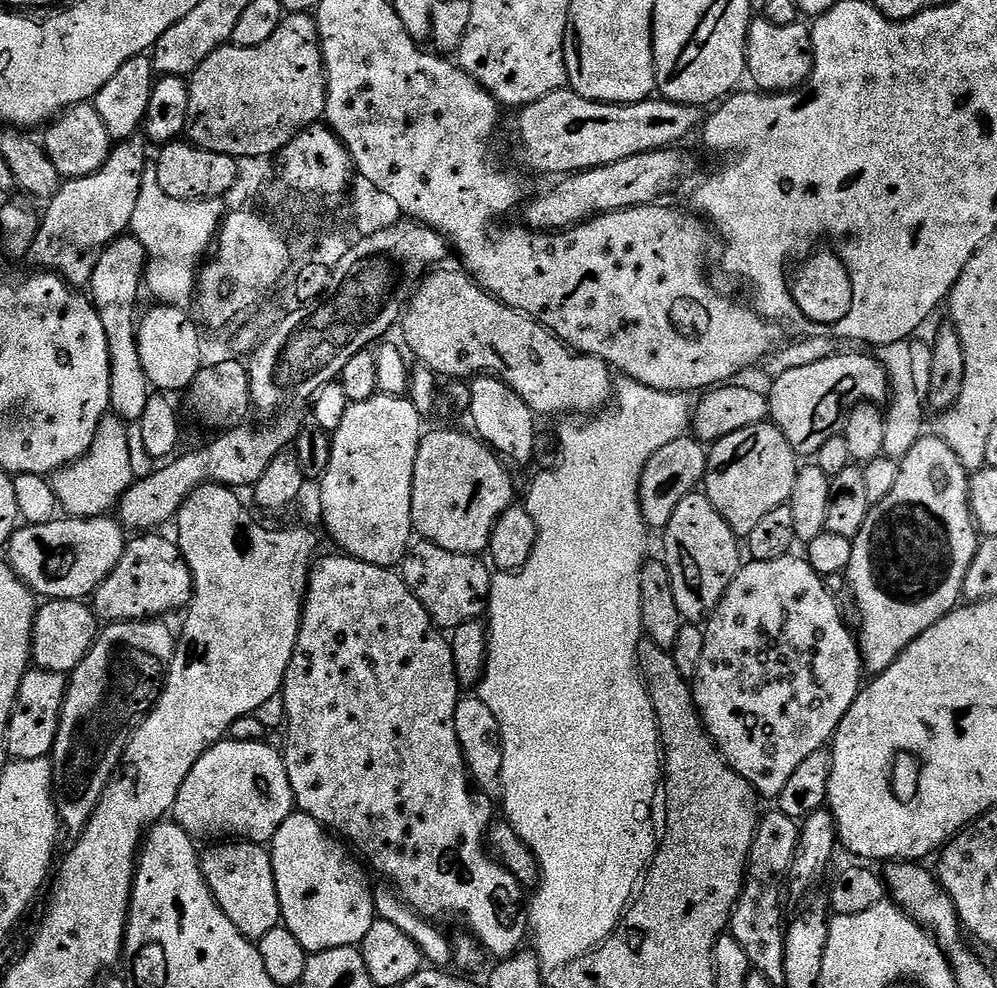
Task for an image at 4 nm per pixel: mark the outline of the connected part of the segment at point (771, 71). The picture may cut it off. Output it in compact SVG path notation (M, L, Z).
M763 18L753 19L748 26L748 58L746 72L757 89L764 94L790 92L805 84L812 72L812 34L809 25L797 22L778 26Z

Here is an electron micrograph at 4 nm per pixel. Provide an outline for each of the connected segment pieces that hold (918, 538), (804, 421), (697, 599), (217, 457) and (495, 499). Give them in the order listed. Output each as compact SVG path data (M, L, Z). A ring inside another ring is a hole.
M925 434L921 436L920 441L912 447L910 454L906 454L904 459L899 461L900 473L898 482L894 482L894 490L882 498L882 502L873 504L866 522L862 522L862 530L858 530L856 539L852 541L852 553L850 554L850 566L846 573L846 588L851 592L857 602L858 620L861 621L860 632L858 628L858 643L860 645L860 655L864 662L864 667L869 673L879 674L884 672L930 626L937 624L947 612L952 611L961 603L964 583L966 582L966 570L970 570L970 562L974 562L974 554L978 550L981 537L978 535L978 529L975 520L972 518L972 507L968 497L968 481L970 473L958 462L958 454L950 450L950 446L939 435Z
M844 352L841 356L828 356L814 361L810 366L798 366L798 370L790 370L782 374L782 378L771 381L772 392L767 393L768 415L771 423L790 442L797 457L812 458L830 438L841 435L842 421L845 419L846 410L851 410L858 404L883 405L890 396L890 381L886 370L875 355L863 356L860 352Z
M700 490L691 492L686 498L682 498L682 502L678 502L678 507L675 508L670 522L662 530L662 536L664 536L662 562L667 566L672 579L674 602L678 602L681 617L688 622L707 621L718 606L718 602L722 602L730 582L734 582L734 578L740 572L742 567L741 541L734 534L734 530L730 530L726 518L722 518L722 514L718 514L718 510L714 510L712 503Z
M292 414L277 415L273 424L256 428L253 432L248 426L231 428L217 435L213 444L208 444L197 452L188 452L185 456L177 455L163 465L165 468L157 467L143 478L137 479L125 490L124 497L119 502L118 519L121 525L125 529L136 528L132 530L148 534L159 529L156 527L167 520L168 523L175 521L180 507L199 484L222 484L233 490L251 489L258 482L258 478L266 474L266 466L270 466L278 453L285 451L299 434L301 421L298 422L288 415Z
M444 428L441 432L425 431L420 437L420 445L418 446L418 458L414 462L414 482L412 483L412 526L417 537L423 538L427 543L437 544L442 546L442 550L450 550L458 554L466 554L467 556L474 556L477 554L484 554L489 551L489 544L491 542L491 534L495 528L496 520L502 518L508 508L513 507L514 500L512 500L512 476L508 473L509 465L496 452L484 443L475 435L469 434L467 436L464 432L451 432L450 429Z

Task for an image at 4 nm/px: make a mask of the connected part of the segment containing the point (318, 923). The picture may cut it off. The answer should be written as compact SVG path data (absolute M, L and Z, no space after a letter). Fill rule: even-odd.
M299 810L290 813L286 822L278 826L278 834L274 834L270 841L270 851L280 903L280 919L283 927L288 928L290 934L298 938L298 942L302 942L305 952L311 954L363 944L370 926L378 918L378 912L372 901L372 888L364 877L365 869L360 869L352 861L351 851L323 824Z

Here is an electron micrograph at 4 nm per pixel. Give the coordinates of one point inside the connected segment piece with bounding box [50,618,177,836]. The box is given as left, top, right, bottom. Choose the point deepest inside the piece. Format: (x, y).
(120, 680)

